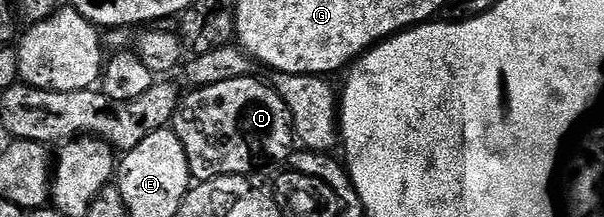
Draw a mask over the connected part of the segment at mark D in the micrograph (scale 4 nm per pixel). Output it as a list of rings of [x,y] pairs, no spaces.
[[[251,75],[228,79],[228,83],[212,83],[203,89],[190,91],[187,97],[185,94],[179,100],[172,128],[184,147],[190,176],[195,182],[211,181],[217,177],[246,177],[253,171],[254,165],[262,169],[269,161],[289,162],[296,145],[290,112],[274,86],[265,80],[257,81],[256,78]]]

